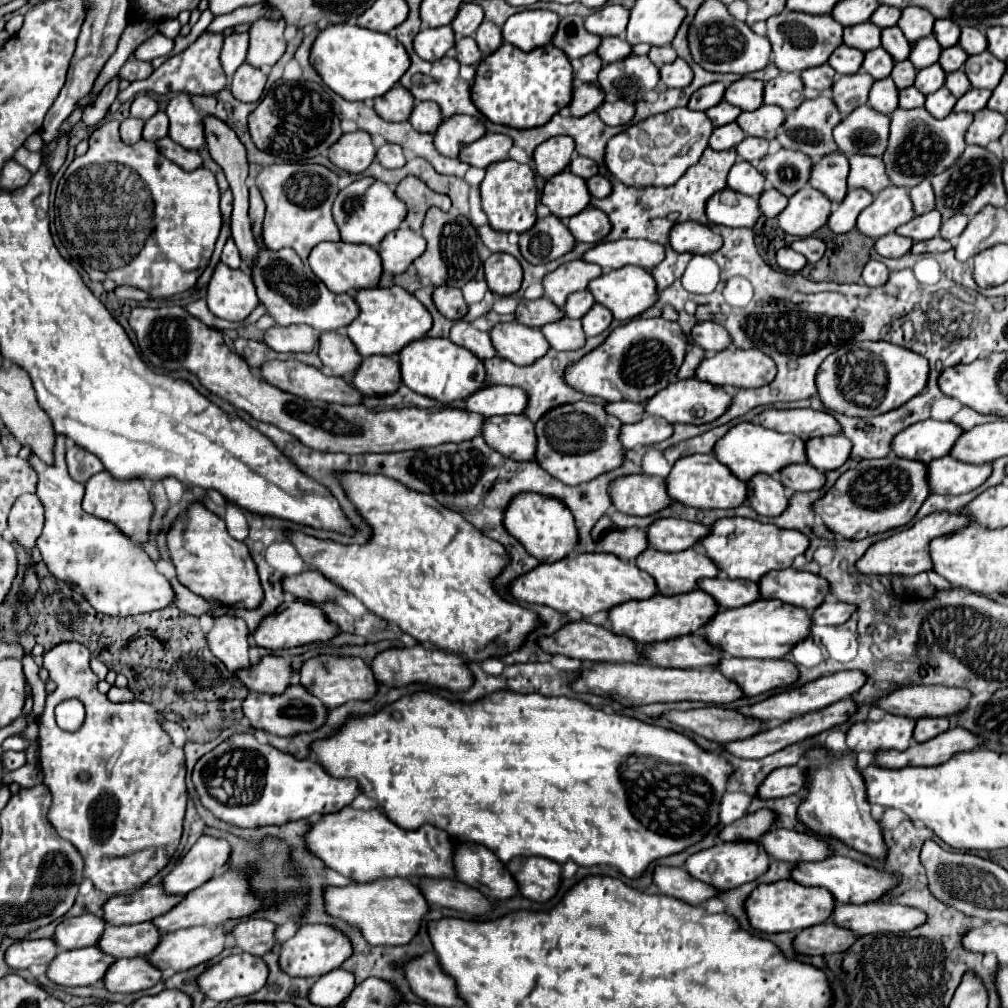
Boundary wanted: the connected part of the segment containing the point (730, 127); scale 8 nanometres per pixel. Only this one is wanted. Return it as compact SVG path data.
M731 122L727 126L719 126L713 130L709 138L709 146L713 150L729 150L729 148L735 148L743 138L745 138L745 132L739 128L739 124Z

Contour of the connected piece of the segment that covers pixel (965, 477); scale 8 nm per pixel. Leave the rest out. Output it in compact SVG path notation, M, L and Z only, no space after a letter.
M953 456L929 462L929 486L935 494L967 494L991 476L991 464L963 464Z

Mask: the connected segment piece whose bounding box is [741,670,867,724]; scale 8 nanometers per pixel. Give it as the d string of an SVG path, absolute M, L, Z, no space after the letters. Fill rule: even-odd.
M841 670L841 672L835 672L835 674L829 674L829 676L821 676L819 680L815 682L809 682L805 686L799 686L799 688L791 688L787 692L781 692L777 696L771 696L759 704L753 704L753 706L745 706L741 708L741 712L745 712L745 716L753 716L753 718L759 718L763 722L787 722L787 720L793 720L797 716L803 716L807 712L815 712L815 710L821 710L821 708L827 708L829 704L833 702L839 702L851 694L855 694L863 684L865 684L867 676L865 672L861 670Z

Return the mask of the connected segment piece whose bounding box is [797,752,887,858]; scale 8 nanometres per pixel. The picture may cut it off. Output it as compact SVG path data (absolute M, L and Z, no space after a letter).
M849 756L837 760L833 764L819 764L809 766L809 782L807 782L807 796L799 806L797 818L815 834L835 836L847 846L865 852L875 858L885 858L887 848L883 842L881 826L871 816L871 804L867 802L865 782L857 770L855 760Z

